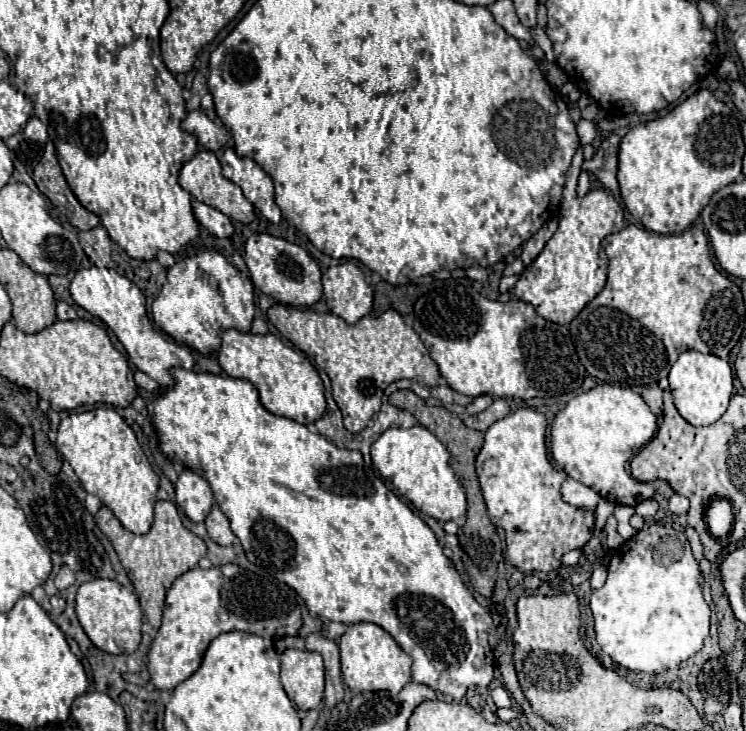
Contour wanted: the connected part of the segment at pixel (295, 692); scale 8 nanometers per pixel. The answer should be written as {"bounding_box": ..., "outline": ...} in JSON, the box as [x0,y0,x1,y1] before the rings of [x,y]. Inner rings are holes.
{"bounding_box":[280,649,324,709],"outline":[[[286,649],[280,655],[282,685],[298,709],[318,709],[324,697],[324,663],[320,653]]]}

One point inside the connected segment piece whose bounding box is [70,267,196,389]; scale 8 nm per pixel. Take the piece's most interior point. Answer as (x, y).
(117, 301)

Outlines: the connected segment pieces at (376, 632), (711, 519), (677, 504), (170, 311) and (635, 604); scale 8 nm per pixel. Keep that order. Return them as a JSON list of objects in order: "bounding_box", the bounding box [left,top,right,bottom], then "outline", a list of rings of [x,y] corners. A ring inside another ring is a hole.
[{"bounding_box":[340,623,412,693],"outline":[[[356,623],[346,629],[340,643],[342,677],[352,691],[392,691],[398,693],[410,681],[412,657],[402,651],[394,637],[374,623]]]},{"bounding_box":[706,499,730,537],"outline":[[[714,499],[706,509],[706,523],[712,533],[712,537],[722,537],[722,527],[728,527],[730,523],[730,503],[724,499]]]},{"bounding_box":[668,493,688,515],"outline":[[[674,493],[674,495],[668,499],[668,509],[670,509],[672,513],[676,513],[676,515],[684,515],[684,513],[688,511],[688,499]]]},{"bounding_box":[152,247,254,353],"outline":[[[198,247],[194,251],[182,253],[176,259],[176,263],[166,269],[166,283],[160,295],[156,297],[156,301],[152,303],[152,315],[154,315],[154,323],[178,343],[186,343],[188,347],[200,353],[210,353],[220,345],[220,337],[218,337],[220,329],[234,327],[244,333],[250,331],[250,323],[254,319],[254,287],[252,281],[244,277],[234,265],[230,265],[222,253],[214,249]]]},{"bounding_box":[590,523,710,693],"outline":[[[660,523],[642,527],[632,539],[614,551],[608,563],[608,579],[602,589],[592,591],[590,609],[594,615],[596,641],[600,643],[602,651],[618,663],[620,676],[632,685],[643,689],[671,687],[683,693],[698,689],[697,677],[701,668],[692,660],[686,661],[702,649],[710,629],[710,607],[704,601],[698,579],[698,563],[684,533],[666,529]]]}]

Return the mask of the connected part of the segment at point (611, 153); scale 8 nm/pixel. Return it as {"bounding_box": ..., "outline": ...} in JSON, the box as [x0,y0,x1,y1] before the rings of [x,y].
{"bounding_box":[584,133,620,197],"outline":[[[612,133],[608,135],[600,149],[594,153],[594,157],[590,161],[584,161],[584,171],[588,173],[594,173],[596,179],[606,187],[610,189],[616,197],[620,195],[620,189],[618,189],[618,181],[616,181],[616,173],[618,173],[618,147],[620,147],[620,135]]]}

